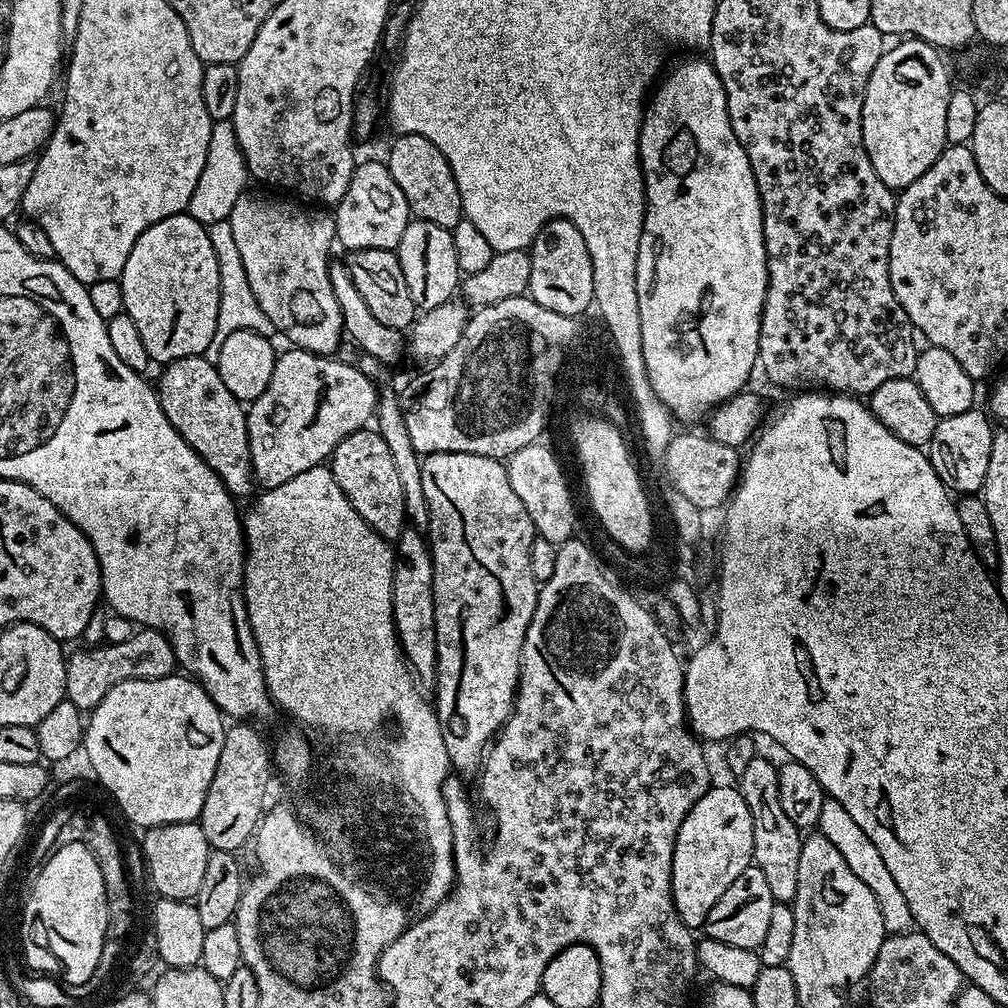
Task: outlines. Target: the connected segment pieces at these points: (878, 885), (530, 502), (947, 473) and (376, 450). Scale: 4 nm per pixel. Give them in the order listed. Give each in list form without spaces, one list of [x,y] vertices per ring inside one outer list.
[[[831,798],[824,799],[818,830],[823,836],[830,838],[830,842],[834,842],[835,848],[842,853],[846,866],[850,866],[851,872],[870,889],[870,894],[874,894],[874,898],[878,901],[878,910],[882,910],[885,933],[913,931],[914,921],[910,914],[910,906],[906,898],[902,898],[902,890],[898,890],[898,882],[894,882],[886,862],[882,862],[882,854],[878,854],[874,842],[866,838],[862,826],[858,826],[858,822],[854,822],[854,818],[846,814],[846,806],[842,806],[842,802]]]
[[[537,442],[507,457],[506,467],[510,486],[514,486],[514,494],[522,498],[522,506],[526,506],[526,514],[530,514],[530,522],[534,522],[537,536],[546,538],[546,542],[557,546],[573,539],[576,528],[576,504],[572,501],[572,492],[568,489],[568,480],[564,477],[564,468],[556,461],[556,456],[544,445]]]
[[[973,406],[962,414],[939,417],[933,437],[927,444],[928,461],[934,466],[940,481],[953,493],[976,494],[984,487],[986,466],[990,466],[990,450],[994,435],[993,421],[989,413],[984,412],[979,412],[979,407]]]
[[[363,428],[348,435],[332,451],[328,467],[359,516],[378,535],[394,542],[406,526],[405,498],[402,497],[402,482],[399,481],[390,446],[379,432],[374,428]]]

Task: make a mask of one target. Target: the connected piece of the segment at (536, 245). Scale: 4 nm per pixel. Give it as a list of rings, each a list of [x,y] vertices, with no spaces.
[[[550,218],[534,238],[530,249],[530,282],[528,294],[548,310],[563,316],[579,317],[578,314],[591,309],[595,296],[594,274],[590,250],[586,250],[586,238],[574,222]]]

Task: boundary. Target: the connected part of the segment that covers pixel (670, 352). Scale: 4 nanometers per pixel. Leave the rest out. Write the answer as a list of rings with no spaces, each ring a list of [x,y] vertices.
[[[684,60],[664,81],[660,84],[660,89],[653,91],[650,96],[650,103],[644,110],[644,121],[640,127],[640,165],[644,175],[644,233],[638,242],[638,266],[636,267],[636,289],[638,290],[638,318],[642,322],[642,358],[644,359],[644,372],[648,375],[648,386],[652,389],[652,395],[664,405],[665,409],[677,421],[680,420],[700,420],[703,421],[715,409],[717,404],[737,396],[745,387],[744,384],[752,376],[752,371],[757,371],[760,351],[758,350],[758,338],[760,337],[760,323],[762,322],[762,310],[764,309],[764,299],[768,289],[768,263],[766,262],[766,246],[764,245],[764,215],[760,205],[760,195],[756,189],[756,179],[750,166],[750,158],[746,158],[746,150],[742,150],[742,142],[734,134],[730,126],[730,114],[726,106],[726,90],[718,78],[718,74],[712,69],[711,63],[704,60]]]

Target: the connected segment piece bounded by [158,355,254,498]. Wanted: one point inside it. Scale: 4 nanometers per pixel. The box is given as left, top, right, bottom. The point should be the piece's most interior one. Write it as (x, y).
(196, 402)

